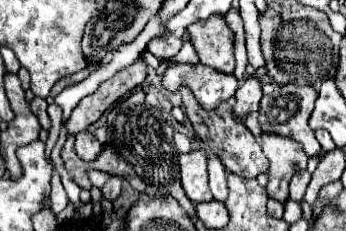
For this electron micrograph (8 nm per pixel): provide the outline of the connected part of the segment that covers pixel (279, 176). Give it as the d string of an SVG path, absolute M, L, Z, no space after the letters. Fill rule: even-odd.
M261 134L261 148L271 162L267 194L275 200L287 200L291 176L297 170L307 168L309 158L297 142L279 134Z

